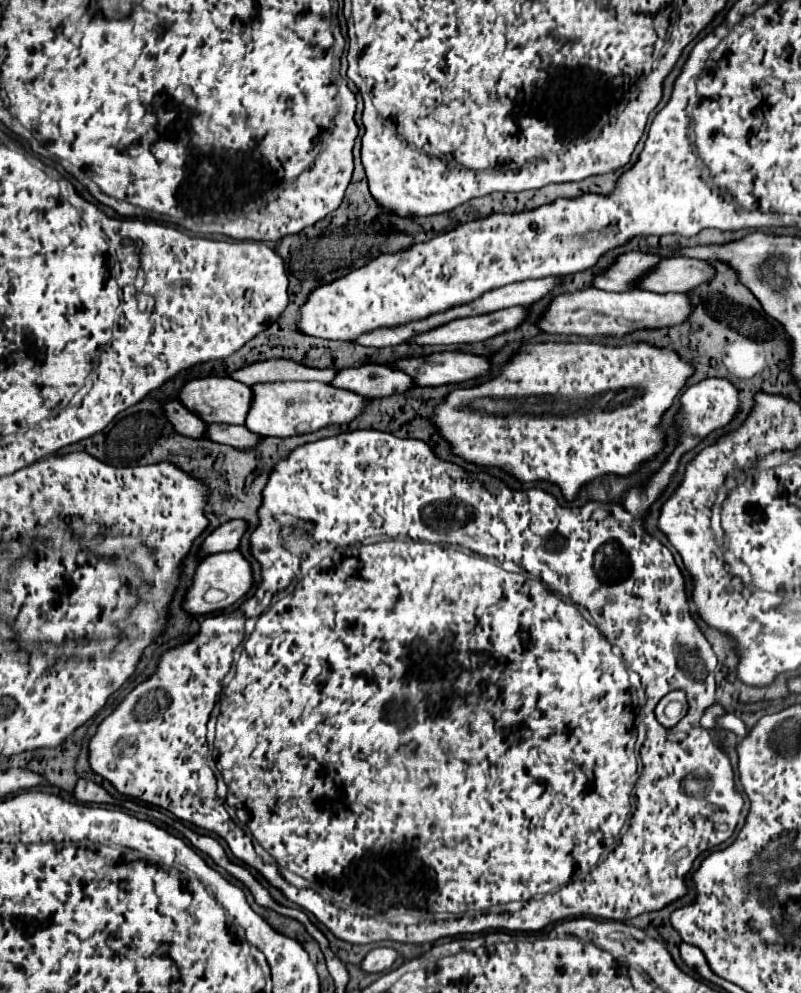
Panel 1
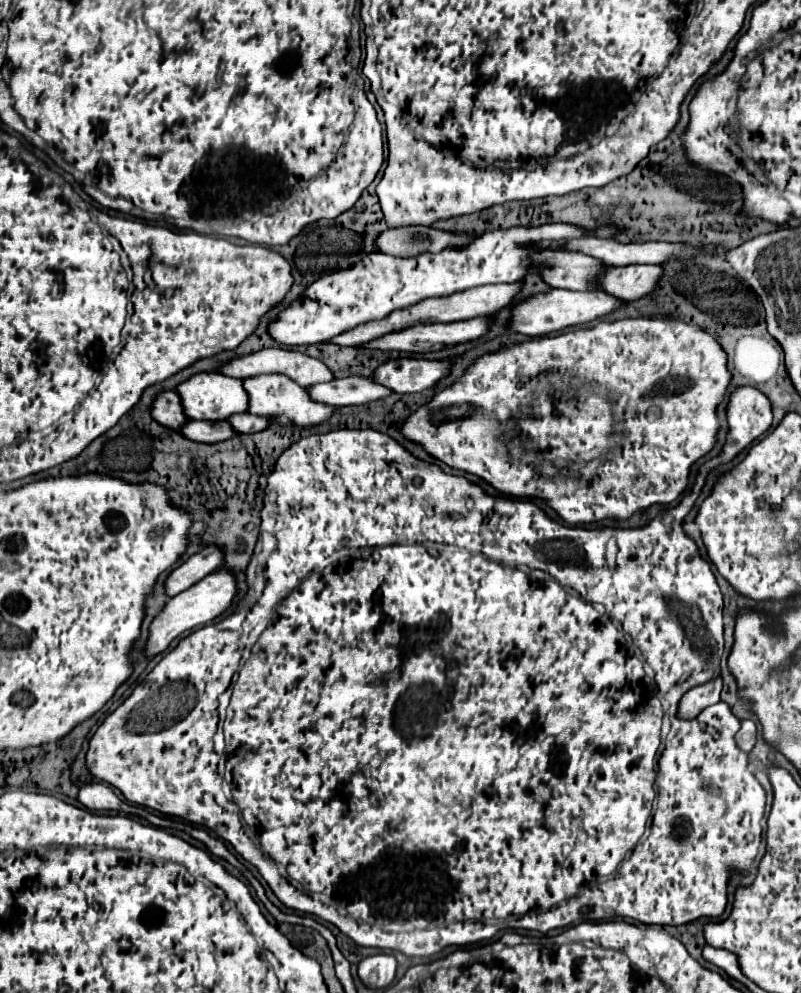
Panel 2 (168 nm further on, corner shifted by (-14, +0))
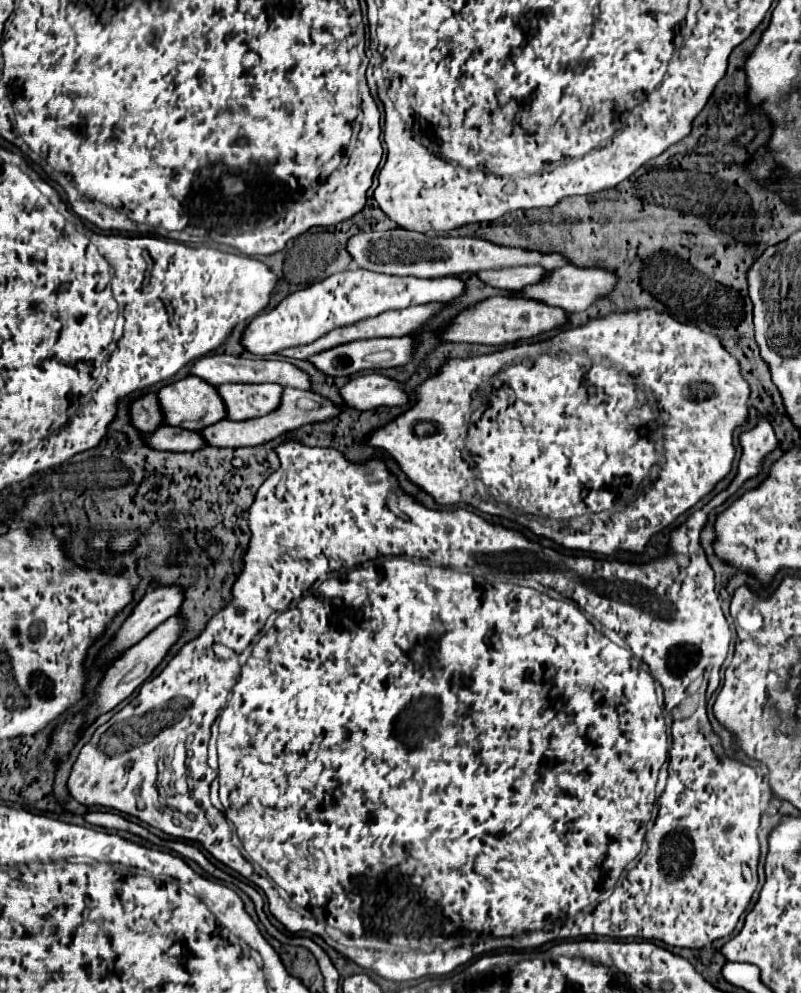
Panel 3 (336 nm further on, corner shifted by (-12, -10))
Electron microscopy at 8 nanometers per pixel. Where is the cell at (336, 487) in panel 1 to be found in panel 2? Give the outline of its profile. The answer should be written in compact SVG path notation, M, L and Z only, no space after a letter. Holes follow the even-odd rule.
M738 386L738 388L736 388L736 390L734 390L734 392L730 392L730 396L728 396L728 406L726 406L726 418L728 418L728 434L726 434L726 442L724 442L724 446L722 446L722 452L720 452L720 454L718 454L718 456L716 456L716 458L712 458L712 460L708 460L708 462L706 462L706 464L702 464L702 466L700 466L700 470L698 470L698 474L696 474L696 480L694 480L694 486L692 486L692 490L690 490L690 492L688 492L688 494L686 494L686 496L684 496L684 498L682 498L682 502L680 502L680 504L678 504L678 506L674 506L674 508L662 508L662 510L660 510L660 512L658 512L658 514L656 514L656 518L654 518L654 520L652 520L652 522L650 522L650 524L648 524L648 526L642 526L642 528L606 528L606 526L604 526L604 528L594 528L594 530L586 530L586 528L572 528L572 526L562 526L562 524L560 524L560 522L556 522L556 520L552 520L552 518L550 518L550 516L548 516L548 514L546 514L546 512L544 512L544 510L542 510L542 508L538 508L538 504L536 504L536 502L532 502L532 500L514 500L514 512L512 512L512 514L502 514L502 512L500 512L500 510L496 510L496 506L494 506L494 504L496 504L496 498L494 498L494 496L490 496L490 494L486 494L486 492L484 492L484 490L482 490L482 488L480 488L480 486L478 486L478 484L474 484L474 482L470 482L470 480L466 480L466 478L464 478L464 476L454 476L454 474L446 474L446 472L442 472L442 470L440 470L440 466L436 466L436 464L428 464L428 462L424 462L424 460L420 460L420 458L416 458L416 456L414 456L414 454L410 454L410 452L408 452L408 450L406 450L406 448L404 448L404 446L402 446L402 444L398 444L398 442L396 442L396 440L394 440L394 438L392 438L392 436L388 436L388 434L380 434L380 432L376 432L376 430L374 430L374 432L372 432L372 428L366 428L366 430L332 430L332 432L328 432L328 434L320 434L320 436L308 436L308 438L302 438L302 440L298 440L298 442L294 442L294 444L292 444L292 446L290 446L290 448L288 448L288 450L286 450L286 452L284 452L284 454L282 454L282 456L280 456L280 458L278 458L278 462L276 462L276 468L274 468L274 472L272 472L272 474L270 474L270 478L268 478L268 486L266 486L266 496L264 496L264 508L262 508L262 512L260 512L260 516L262 516L262 526L260 526L260 532L272 532L272 534L274 534L274 536L276 536L276 540L278 540L278 548L276 548L276 550L274 550L274 552L272 552L272 554L270 554L270 556L268 556L268 558L266 558L266 560L262 560L262 538L260 538L260 540L258 540L258 544L256 544L256 550L254 550L254 556L252 556L252 560L250 560L250 566L248 566L248 570L246 570L246 576L248 576L248 586L250 586L250 590L248 590L248 594L246 594L246 598L244 598L244 600L242 600L242 604L241 604L241 606L240 606L240 608L239 608L239 610L238 610L238 611L236 611L236 612L235 612L235 613L233 613L233 614L231 614L231 615L230 615L230 616L228 616L228 617L227 617L227 618L225 618L225 619L224 619L224 623L223 623L223 622L222 622L222 623L218 623L218 624L206 624L206 626L204 626L204 628L200 628L200 630L196 630L196 632L192 632L192 634L190 634L190 636L186 636L186 638L184 638L184 640L180 640L180 642L178 642L178 646L176 646L176 648L172 648L172 650L170 650L170 652L168 652L168 654L166 654L166 656L164 656L164 658L162 658L162 660L160 660L160 662L158 662L158 664L156 664L156 668L154 668L154 670L152 670L152 672L150 672L150 674L148 674L148 676L146 676L146 678L144 678L144 682L142 682L142 684L138 684L138 688L136 688L136 690L134 690L134 692L132 692L132 694L130 694L130 696L128 696L128 698L126 698L126 700L124 700L124 704L122 704L122 706L120 706L120 708L116 708L116 710L114 710L114 712L112 712L112 714L110 714L110 716L108 716L108 718L106 718L106 720L104 720L104 722L102 722L102 724L100 724L100 728L98 728L98 730L96 730L96 734L94 734L94 736L92 736L92 738L90 738L90 746L88 746L88 752L86 752L86 764L88 764L88 770L90 770L90 772L92 772L92 774L94 774L94 776L96 776L96 778L100 778L100 780L104 780L104 782L108 782L108 784L112 784L112 786L114 786L114 788L118 788L118 790L120 790L120 792L122 792L122 794L124 794L124 798L126 798L126 800L130 800L130 802L134 802L134 804L140 804L140 806L146 806L146 808L152 808L152 810L158 810L158 812L162 812L162 814L170 814L170 816L180 816L180 819L182 819L182 818L183 818L183 820L184 820L184 821L187 821L187 822L188 822L188 823L190 823L190 824L193 824L193 825L196 825L196 826L199 826L199 825L200 825L200 826L206 826L206 828L210 828L210 830L212 830L212 832L214 832L214 830L216 830L216 832L214 832L214 834L216 834L216 836L218 836L218 838L222 838L222 840L228 840L228 842L232 842L232 846L234 846L234 848L236 848L236 852L238 852L238 854L242 854L242 858L244 858L244 860L248 860L248 862L250 862L250 864L254 864L254 866L256 866L256 868L258 868L258 872L260 872L260 874L262 874L262 878L264 878L264 880L266 880L266 882L268 882L268 884L270 884L270 888L272 888L272 890L274 890L274 894L276 894L276 896L278 896L278 898L280 898L280 900L282 900L282 902L284 902L284 904L286 904L286 906L288 906L288 908L294 908L294 910L300 910L300 912L310 912L310 914L316 914L316 916L320 916L320 918L322 918L322 920L326 920L326 922L332 922L332 924L334 924L334 926L338 926L338 928L340 928L340 932L342 932L342 934L346 934L346 936L350 936L350 938L352 938L352 940L354 940L354 942L356 942L356 944L358 944L358 946L374 946L374 948L388 948L388 950L400 950L400 952L404 952L404 954L406 954L406 956L432 956L432 954L436 954L436 952L440 952L440 950L442 950L442 948L446 948L446 946L468 946L468 944L474 944L474 942L480 942L480 940L490 940L490 938L494 938L494 936L498 936L498 932L500 932L500 930L504 930L504 928L526 928L526 930L538 930L538 932L544 932L544 934L546 934L546 932L548 932L548 930L554 930L554 928L568 928L568 926L572 926L572 924L578 924L578 922L584 922L584 920L610 920L610 918L634 918L634 920L640 920L640 922L644 922L644 924L660 924L660 926L666 926L666 924L686 924L686 922L690 922L690 920L696 920L696 918L700 918L700 916L708 916L708 918L716 918L716 916L720 916L720 914L722 914L722 912L724 912L724 908L726 908L726 882L728 882L728 874L730 874L730 868L736 868L736 870L742 870L742 872L748 872L748 870L750 870L750 868L752 868L752 866L754 866L754 864L752 864L752 862L754 862L754 856L756 856L756 852L758 852L758 844L760 844L760 834L762 834L762 824L760 824L760 822L762 822L762 816L764 816L764 804L766 804L766 792L764 792L764 790L762 790L762 786L760 786L760 784L758 784L758 780L756 780L756 778L754 778L754 774L752 774L752 772L750 772L750 768L748 768L748 756L746 756L746 754L744 754L744 752L742 752L742 750L738 750L738 748L736 748L736 742L734 742L734 734L736 734L736 732L738 732L738 728L740 728L740 722L738 722L738 718L736 718L736 716L734 716L734 714L732 714L732 712L730 712L730 706L728 706L728 704L726 704L726 702L718 702L718 704L714 704L714 706L708 706L708 708L704 708L704 710L702 710L702 712L700 712L700 714L698 714L698 716L696 716L696 718L692 718L692 720L680 720L680 718L676 718L676 710L678 710L678 702L680 702L680 698L682 698L682 694L684 694L684 692L686 692L686 690L690 690L690 688L694 688L694 686L696 686L696 684L706 684L706 682L710 682L710 680L714 680L714 678L718 678L718 676L720 676L720 658L722 658L722 650L724 650L724 638L722 638L722 632L724 632L724 622L722 622L722 592L720 592L720 588L718 588L718 584L716 584L716 578L714 578L714 574L712 574L712 570L710 570L710 566L708 566L708 562L706 562L706 560L702 560L702 558L700 558L700 554L698 554L698 548L696 548L696 544L694 544L694 542L692 542L692 540L690 540L690 538L688 538L688 536L686 536L686 534L684 534L684 532L682 532L682 520L684 520L684 516L686 516L686 514L688 514L688 512L690 512L690 508L692 508L692 506L694 506L694 502L696 502L696 498L698 498L698 494L700 494L700 488L702 488L702 484L704 484L704 478L706 478L706 474L708 474L708 472L710 472L710 470L712 470L712 468L716 468L716 466L720 466L720 464L726 464L726 462L730 462L730 460L732 460L732 458L734 458L734 456L736 456L736 454L738 454L738 452L740 452L740 450L744 450L744 448L746 448L746 446L748 446L748 444L750 444L750 442L752 442L752 440L754 440L754 438L758 438L758 436L760 436L760 434L764 434L764 432L766 432L766 430L768 430L768 428L770 428L770 424L772 424L772 410L770 410L770 402L768 402L768 398L766 398L766 396L764 396L764 394L762 394L762 392L760 392L760 390L756 390L756 388L752 388L752 386ZM610 536L612 536L612 538L616 538L616 546L618 546L618 552L616 552L616 566L608 566L608 560L606 560L606 544L608 544L608 538L610 538ZM426 544L430 544L430 546L426 546ZM484 556L486 556L486 558L488 558L488 560L486 560L486 562L484 562ZM524 568L526 568L526 570L538 570L538 572L540 572L540 578L536 578L536 576L532 576L532 574L528 574L528 572L526 572L526 570L524 570ZM572 592L576 592L576 594L580 594L580 598L576 598L576 596L574 596L574 594L572 594ZM593 604L604 604L604 608L606 608L606 613L605 613L605 614L600 614L600 612L598 612L598 610L596 610L596 608L594 608L594 606L593 606ZM246 618L247 618L247 623L248 623L248 628L244 628L244 632L242 632L242 630L240 630L240 629L239 629L239 628L238 628L238 630L235 630L235 628L234 628L234 625L238 625L238 626L239 626L239 625L243 625L243 623L244 623L244 622L245 622L245 620L246 620ZM374 618L376 618L376 620L374 620ZM250 626L254 626L254 628L253 628L253 630L252 630L252 631L251 631L251 632L249 632L249 633L246 633L246 632L248 632L248 630L250 630ZM265 629L266 629L266 630L265 630ZM560 630L562 630L562 632L564 632L564 636L554 636L554 634L556 634L556 632L560 632ZM625 632L626 632L626 633L625 633ZM628 634L630 634L630 635L628 635ZM631 636L632 636L632 637L631 637ZM259 637L260 637L260 638L259 638ZM255 643L256 643L256 644L255 644ZM641 650L642 650L642 652L641 652ZM476 652L478 652L478 656L476 656ZM643 654L644 654L644 655L643 655ZM372 656L374 656L374 658L372 658ZM249 657L250 657L250 658L249 658ZM639 657L644 657L644 658L642 658L642 659L644 659L644 660L645 660L645 661L644 661L644 660L642 660L642 659L640 659L640 658L639 658ZM643 662L648 662L648 664L650 664L650 666L652 666L652 668L654 668L654 674L655 674L655 675L654 675L654 681L655 681L655 683L656 683L656 685L657 685L657 692L656 692L656 694L654 694L654 695L653 695L653 696L652 696L652 690L650 690L650 688L652 688L652 686L651 686L651 685L652 685L652 681L651 681L651 679L650 679L650 678L649 678L649 677L648 677L648 676L647 676L647 675L646 675L646 673L645 673L645 671L644 671L644 667L643 667ZM245 663L246 663L246 664L245 664ZM241 668L242 668L242 670L241 670ZM204 672L206 672L206 674L204 674ZM239 672L240 672L240 676L238 676L238 674L239 674ZM234 676L235 676L235 677L234 677ZM233 677L234 677L234 682L231 682L231 681L232 681L232 678L233 678ZM237 677L238 677L238 680L237 680ZM235 682L236 682L236 684L234 684L234 683L235 683ZM233 684L234 684L234 692L233 692ZM228 686L229 686L229 688L228 688ZM230 686L232 686L232 687L230 687ZM226 688L228 688L228 689L227 689L227 690L226 690ZM224 690L226 690L226 691L225 691L225 692L224 692ZM222 692L224 692L224 693L223 693L223 694L222 694ZM220 694L222 694L222 695L220 695ZM231 695L232 695L232 700L230 700L230 699L231 699ZM218 696L219 696L219 699L218 699ZM218 701L219 701L219 706L218 706ZM229 703L230 703L230 706L228 706L228 705L229 705ZM664 706L667 706L667 707L668 707L668 710L667 710L667 714L668 714L668 716L670 716L670 722L672 722L672 726L670 726L670 732L668 732L668 736L666 736L666 740L664 740L664 743L662 743L662 741L661 741L661 727L662 727L662 717L663 717L663 715L664 715L664 713L665 713L665 711L664 711L664 709L663 709L663 708L664 708ZM227 707L228 707L228 716L226 716L226 710L227 710ZM218 712L219 712L219 716L220 716L220 718L218 718ZM225 718L226 718L226 720L225 720ZM218 720L220 720L220 721L219 721L219 724L218 724ZM223 722L224 722L224 735L223 735L223 725L222 725L222 724L223 724ZM216 726L218 726L218 727L217 727L217 732L216 732ZM214 734L215 734L215 736L214 736ZM212 738L213 738L213 742L212 742ZM225 740L226 740L226 744L225 744ZM225 746L226 746L226 750L224 750L224 749L225 749ZM658 746L660 746L660 747L659 747L659 749L658 749ZM214 750L215 750L215 752L214 752ZM656 750L658 750L658 753L657 753L657 757L656 757L656 758L655 758L655 756L656 756ZM663 750L664 750L664 752L662 752L662 751L663 751ZM216 753L218 753L218 754L219 754L219 755L222 755L222 754L223 754L223 753L224 753L224 756L226 756L226 759L220 759L220 756L218 756L218 754L216 754ZM661 753L662 753L662 756L660 756L660 755L661 755ZM659 754L660 754L660 755L659 755ZM659 756L660 756L660 760L658 760L658 759L659 759ZM655 759L656 759L656 760L655 760ZM657 761L658 761L658 774L655 774L655 771L656 771L656 765L657 765L657 763L656 763L656 762L657 762ZM218 762L219 762L219 764L218 764ZM225 762L226 762L226 772L224 772L224 771L225 771L225 765L224 765L224 764L225 764ZM218 771L219 771L219 773L220 773L220 774L223 774L223 773L224 773L224 780L226 780L226 782L228 782L228 784L232 784L232 794L234 794L234 802L236 802L236 804L234 804L234 802L232 802L232 800L228 800L228 798L226 798L226 796L224 796L224 792L225 792L225 794L227 794L227 793L226 793L226 790L227 790L227 792L228 792L228 794L230 794L230 793L229 793L229 792L230 792L230 789L223 789L223 792L222 792L222 776L220 776L220 774L218 774ZM655 778L656 778L656 788L658 788L658 798L656 798L656 802L658 802L658 808L656 808L656 814L654 814L654 818L652 818L652 826L650 826L650 830L652 830L652 834L650 834L650 838L648 838L648 840L646 840L646 842L644 842L644 844L638 844L638 840L640 840L640 836L642 836L642 834L644 834L644 828L646 828L646 822L648 822L648 818L650 818L650 810L652 810L652 800L655 800L655 797L656 797L656 796L657 796L657 793L656 793L656 789L655 789ZM566 786L568 786L568 788L566 788ZM502 804L504 804L504 806L502 806ZM236 806L238 806L238 808L240 808L240 810L236 810ZM240 812L242 812L242 816L244 816L244 822L246 822L246 826L254 826L254 828L256 828L256 830L258 830L258 842L256 842L256 838L252 838L252 836L248 836L248 834L246 834L246 832L244 832L244 828L242 828L242 822L240 822ZM226 830L228 830L228 832L226 832ZM636 844L638 844L638 846L636 846ZM634 846L636 846L636 848L634 848ZM592 848L594 848L594 852L592 852ZM632 848L634 848L634 852L632 852L632 856L630 856L630 860L626 860L626 862L622 862L622 860L624 860L624 856L626 856L626 854L628 854L628 852L630 852L630 850L632 850ZM592 854L596 854L596 856L594 856L594 858L592 858ZM620 862L622 862L622 864L620 864ZM278 866L284 866L284 870L286 870L286 874L288 874L288 876L286 876L286 878L284 878L284 876L282 876L282 874L280 874L280 868L278 868ZM288 878L292 878L292 880L298 880L298 882L300 882L300 884L302 884L302 886L304 886L304 888L306 888L306 890L310 890L310 892L324 892L324 894L328 894L328 896L332 896L332 898L336 898L336 900L338 900L338 902L356 902L356 900L364 900L364 902L366 902L366 904L368 904L368 908L370 908L370 916L372 916L372 920L370 920L370 922L372 922L372 924L370 924L370 922L362 922L362 924L360 924L360 922L358 922L358 918L354 918L354 916L352 916L352 914L340 914L340 910L338 910L338 908L336 908L336 904L334 904L334 906L332 906L332 902L330 902L330 904L326 904L326 902L324 902L324 900L320 900L320 898L312 898L312 896L308 896L308 894L306 894L306 892L302 892L302 890L298 890L298 888L296 888L296 886L292 886L292 884L290 884L290 880L288 880ZM446 910L448 910L448 912L446 912Z

